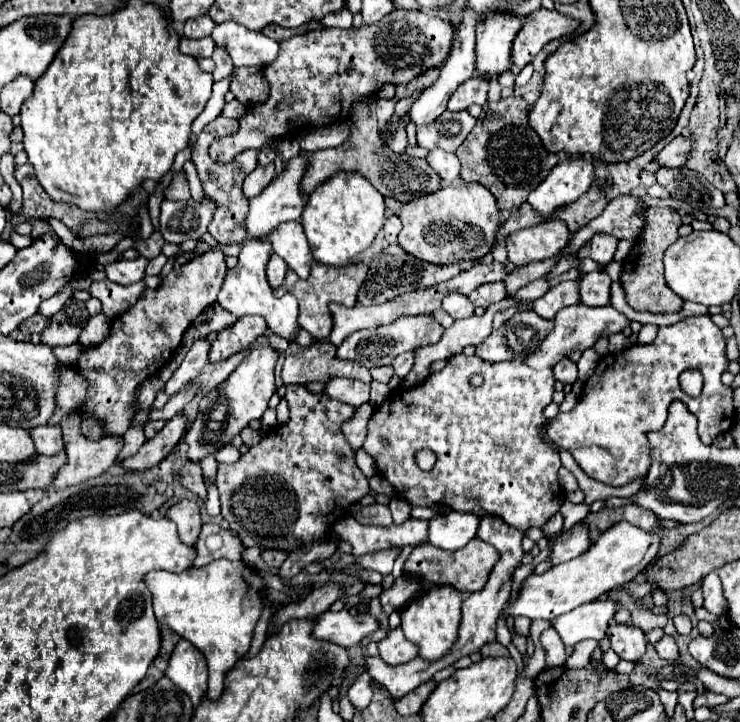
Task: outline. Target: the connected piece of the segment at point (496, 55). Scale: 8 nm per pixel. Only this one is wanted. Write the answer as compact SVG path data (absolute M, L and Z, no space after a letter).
M500 12L484 16L476 28L476 70L480 76L492 78L510 70L510 48L520 26L522 20L516 16L500 16Z

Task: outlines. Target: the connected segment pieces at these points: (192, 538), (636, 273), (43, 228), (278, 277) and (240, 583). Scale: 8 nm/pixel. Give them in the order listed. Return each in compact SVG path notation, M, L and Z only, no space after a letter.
M180 500L176 502L168 512L166 516L176 522L178 526L178 534L180 534L180 540L184 540L184 544L188 546L194 546L198 536L200 536L200 528L204 526L202 522L202 516L200 516L200 500Z
M646 208L640 214L644 214L644 230L640 230L640 238L636 240L636 264L632 268L632 250L628 258L622 262L622 288L626 294L626 302L638 310L638 312L678 312L682 308L680 296L676 296L672 290L668 290L664 280L664 268L662 268L662 256L664 250L678 240L678 228L680 228L680 216L676 210L670 208Z
M27 219L26 223L32 226L31 237L33 239L41 236L42 234L45 234L46 232L54 232L51 225L47 221L44 221L42 219Z
M272 254L272 256L270 256L270 262L268 262L268 266L266 266L268 284L270 284L272 288L278 288L278 286L280 286L280 282L284 280L284 274L286 274L286 270L288 270L286 262L284 262L280 256Z
M214 560L202 568L184 572L148 572L146 584L154 596L154 614L162 626L168 626L182 638L196 644L208 660L208 698L222 694L224 674L246 656L256 622L262 612L266 580L244 562Z

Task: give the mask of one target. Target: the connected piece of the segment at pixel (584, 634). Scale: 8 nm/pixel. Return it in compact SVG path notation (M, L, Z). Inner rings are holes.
M596 600L560 615L552 621L552 625L565 645L574 646L585 639L600 640L604 638L608 624L614 620L616 610L616 602Z

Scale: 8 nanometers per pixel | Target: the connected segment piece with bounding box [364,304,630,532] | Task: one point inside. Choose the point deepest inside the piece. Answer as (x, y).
(489, 458)

